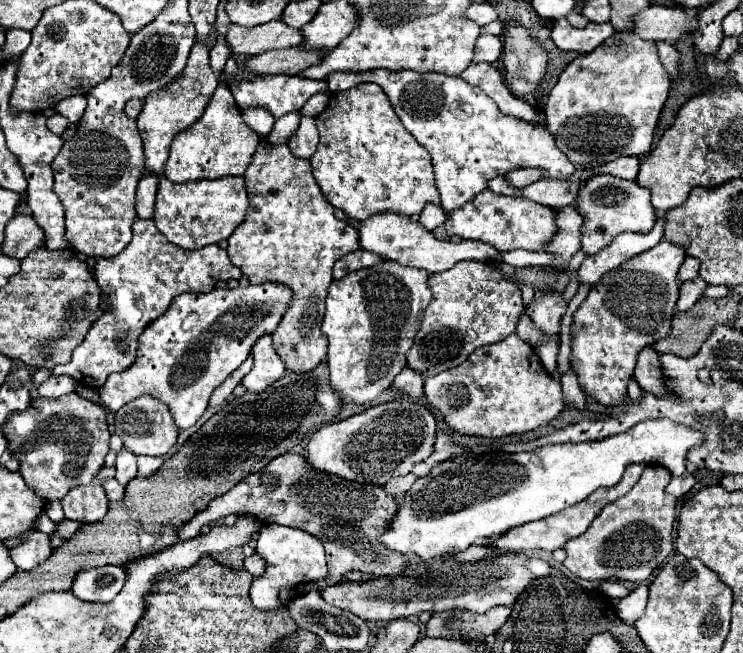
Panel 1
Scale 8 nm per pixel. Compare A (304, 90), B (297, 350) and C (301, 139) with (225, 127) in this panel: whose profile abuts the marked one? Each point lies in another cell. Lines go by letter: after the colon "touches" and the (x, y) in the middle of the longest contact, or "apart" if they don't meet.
A: touches (233, 98)
B: touches (251, 156)
C: apart

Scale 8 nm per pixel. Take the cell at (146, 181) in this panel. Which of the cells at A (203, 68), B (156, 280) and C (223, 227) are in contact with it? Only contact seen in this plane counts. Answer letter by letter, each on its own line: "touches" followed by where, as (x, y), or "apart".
A: touches (152, 173)
B: touches (145, 219)
C: touches (155, 197)

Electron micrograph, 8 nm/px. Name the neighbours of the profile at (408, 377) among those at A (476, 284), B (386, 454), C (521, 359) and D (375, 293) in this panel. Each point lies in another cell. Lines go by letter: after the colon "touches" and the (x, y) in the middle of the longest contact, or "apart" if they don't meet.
A: touches (416, 371)
B: touches (408, 398)
C: touches (422, 388)
D: touches (395, 377)

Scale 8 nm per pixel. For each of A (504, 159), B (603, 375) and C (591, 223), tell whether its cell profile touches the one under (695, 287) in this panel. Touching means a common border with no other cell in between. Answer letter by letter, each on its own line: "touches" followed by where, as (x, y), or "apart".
A: apart
B: touches (678, 297)
C: apart

